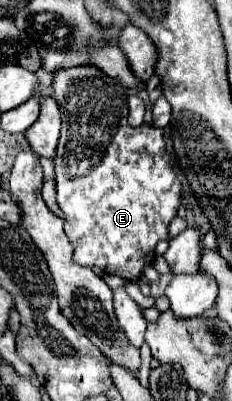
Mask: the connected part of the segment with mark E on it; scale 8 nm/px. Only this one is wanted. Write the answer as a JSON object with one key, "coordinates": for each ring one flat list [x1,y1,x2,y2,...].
{"coordinates":[[93,65,69,67,69,69,63,69,63,71,57,71,53,75,53,97,59,103,59,109,61,109,61,115,63,115,61,139,59,139,57,155,53,159,55,161,55,173,57,173,57,203,65,211,65,233,67,233,69,241,75,247,75,263,85,265,85,267,101,267,105,273,119,275,119,277,123,277,127,281,135,281,135,279,139,279,143,275,143,269,153,263,153,259,155,259,155,245,159,241,167,241,169,239,169,223,177,217,177,209,181,205,183,187,181,187,181,181,175,175,169,151,165,149,163,129,151,127,147,123,139,125,139,127,131,127,127,123,127,91,123,89,123,85,115,83,115,79,107,77,101,69,97,69]]}

